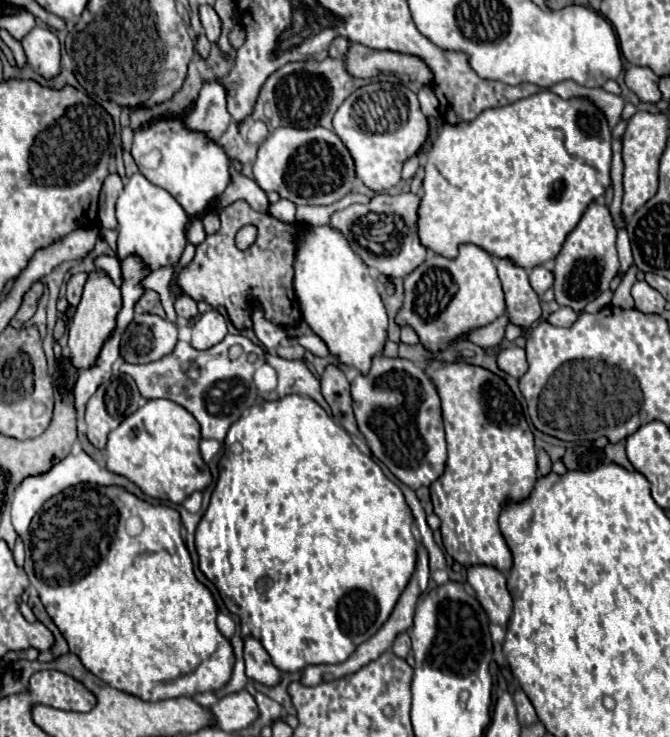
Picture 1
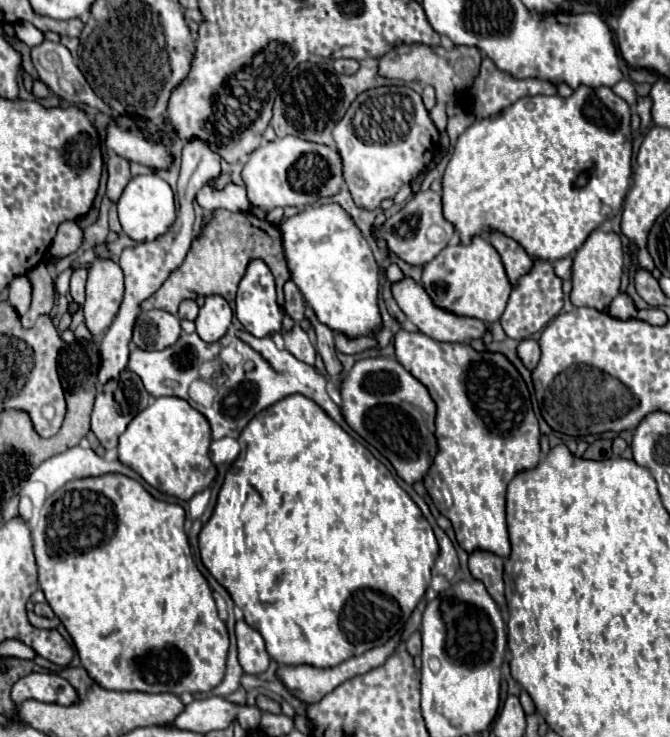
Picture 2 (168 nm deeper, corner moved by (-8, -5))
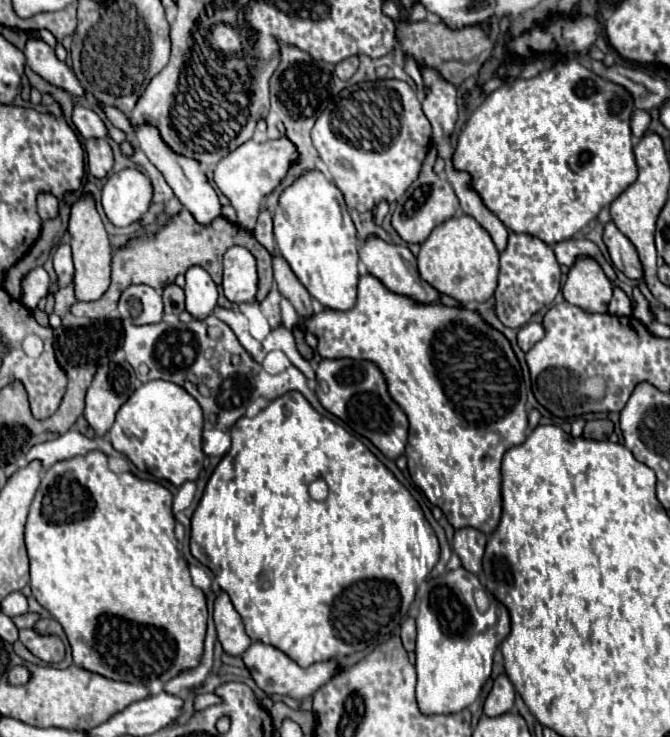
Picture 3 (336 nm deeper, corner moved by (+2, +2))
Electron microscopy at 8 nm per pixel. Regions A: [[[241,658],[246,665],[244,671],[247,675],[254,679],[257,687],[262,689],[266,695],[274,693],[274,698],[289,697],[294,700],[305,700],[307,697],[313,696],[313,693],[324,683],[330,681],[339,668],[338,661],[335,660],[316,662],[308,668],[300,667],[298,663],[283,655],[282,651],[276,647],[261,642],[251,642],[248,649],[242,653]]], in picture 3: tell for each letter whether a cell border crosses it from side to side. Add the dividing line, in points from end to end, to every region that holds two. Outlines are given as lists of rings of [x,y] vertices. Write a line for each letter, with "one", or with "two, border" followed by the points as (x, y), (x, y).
A: one

